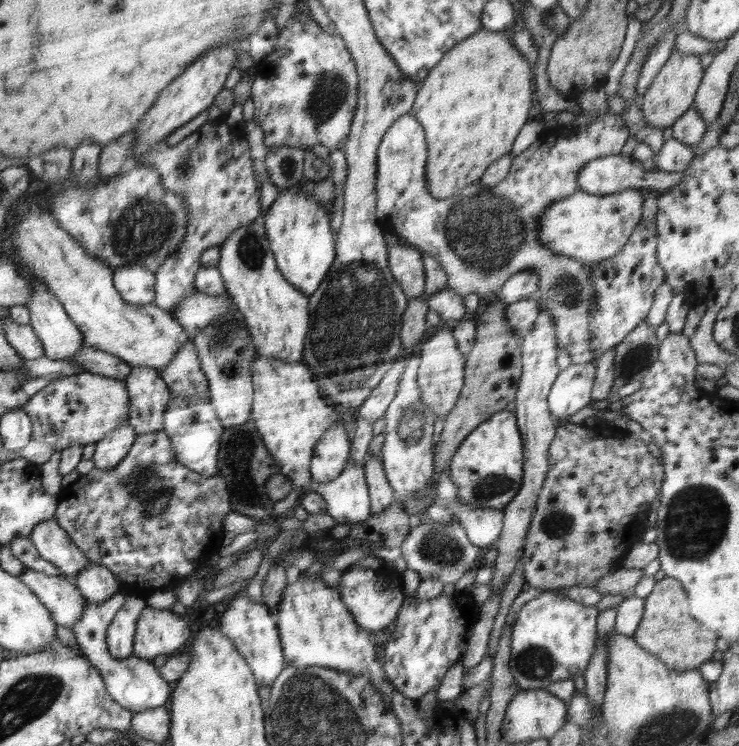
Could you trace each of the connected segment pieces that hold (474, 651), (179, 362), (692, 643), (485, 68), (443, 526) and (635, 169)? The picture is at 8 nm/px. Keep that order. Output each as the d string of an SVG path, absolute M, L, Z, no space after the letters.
M491 594L489 600L480 606L478 619L472 627L470 639L468 639L468 649L464 656L460 656L463 671L480 664L482 658L486 657L490 630L494 624L494 617L498 614L500 599L500 594Z
M187 340L170 363L165 366L165 370L161 370L160 376L171 395L188 399L209 392L198 354L192 340Z
M665 576L645 598L642 620L632 636L638 646L654 654L658 660L675 671L697 669L704 662L710 661L717 649L716 640L719 636L715 633L712 642L708 642L710 634L694 634L688 630L688 607L688 596L682 583L676 578Z
M517 23L499 31L480 27L448 50L421 82L411 113L425 132L428 147L426 189L434 198L451 197L464 187L476 184L490 164L510 153L518 132L528 122L534 91L533 73L528 60L512 44L512 34L517 27Z
M458 519L452 522L434 522L425 520L412 526L400 544L402 558L406 560L407 568L416 571L420 580L434 577L444 585L459 582L464 573L477 566L477 559L482 556L480 546L474 546L467 538L464 527Z
M616 154L596 158L592 162L588 162L586 166L582 166L582 170L578 173L576 182L578 183L579 190L583 191L585 194L602 196L614 194L620 192L620 190L630 188L636 188L636 190L647 188L649 190L663 192L672 189L672 187L676 187L676 185L680 183L682 177L684 177L684 171L674 173L660 170L646 171L641 162L630 159L622 154Z

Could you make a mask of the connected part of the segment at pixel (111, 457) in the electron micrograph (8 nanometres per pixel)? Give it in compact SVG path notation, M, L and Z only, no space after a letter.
M128 422L122 423L116 429L106 433L95 444L95 452L92 458L94 466L100 469L114 469L130 451L136 437L134 427Z

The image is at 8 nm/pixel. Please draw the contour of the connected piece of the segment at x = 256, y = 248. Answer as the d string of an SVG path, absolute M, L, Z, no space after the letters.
M262 217L230 233L226 241L220 245L220 261L216 267L221 274L227 293L232 297L234 306L248 327L255 350L254 356L274 357L286 362L300 361L310 323L309 296L291 285L280 273L274 253L270 249Z

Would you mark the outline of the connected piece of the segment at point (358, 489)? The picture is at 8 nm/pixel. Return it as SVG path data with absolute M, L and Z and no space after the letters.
M348 458L346 461L346 467L342 469L342 473L338 474L338 477L326 482L318 483L310 479L306 483L306 487L294 488L290 491L290 494L276 502L272 506L271 515L274 520L278 516L284 515L286 511L293 506L299 495L305 495L309 492L317 492L326 501L327 514L332 516L335 523L342 524L346 523L350 528L358 523L365 521L370 516L370 498L368 485L366 484L366 479L364 478L364 467L363 463L354 463Z

